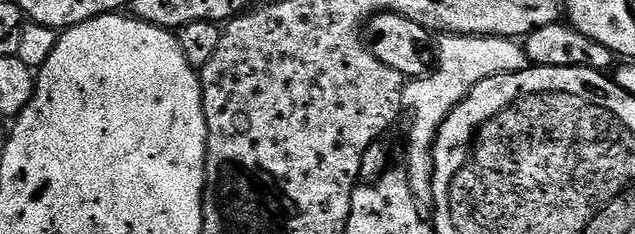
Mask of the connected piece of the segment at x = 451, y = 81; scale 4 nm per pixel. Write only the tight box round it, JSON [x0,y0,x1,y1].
[402,34,528,217]

